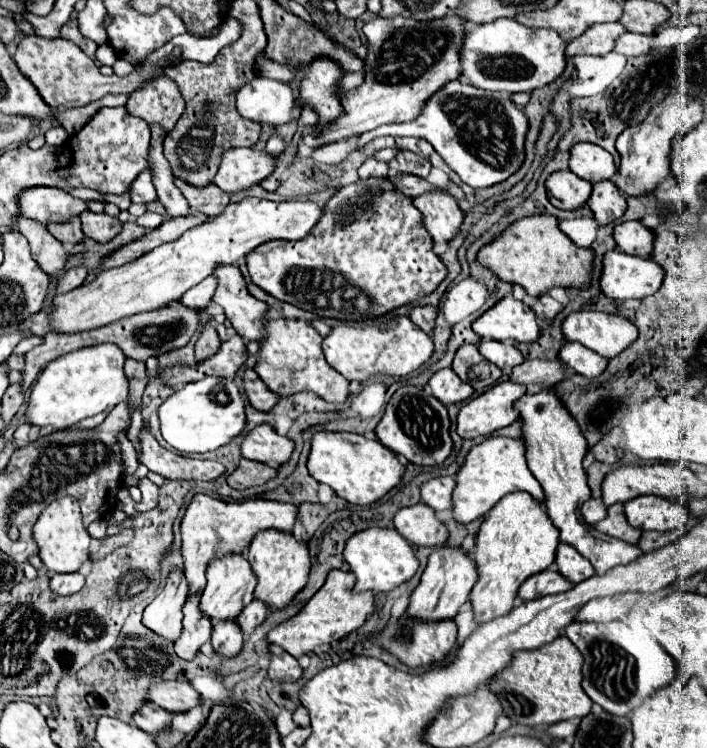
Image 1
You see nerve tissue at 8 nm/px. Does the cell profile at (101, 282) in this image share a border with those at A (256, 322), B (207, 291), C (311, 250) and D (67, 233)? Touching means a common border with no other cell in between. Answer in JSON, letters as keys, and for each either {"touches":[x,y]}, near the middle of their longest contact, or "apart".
{"A":{"touches":[223,265]},"B":{"touches":[194,285]},"C":{"touches":[288,240]},"D":"apart"}

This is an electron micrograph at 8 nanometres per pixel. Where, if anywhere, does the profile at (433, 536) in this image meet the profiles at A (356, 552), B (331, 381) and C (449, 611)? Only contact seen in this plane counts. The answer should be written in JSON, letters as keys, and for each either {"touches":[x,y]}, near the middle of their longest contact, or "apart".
{"A":{"touches":[404,537]},"B":"apart","C":{"touches":[438,546]}}

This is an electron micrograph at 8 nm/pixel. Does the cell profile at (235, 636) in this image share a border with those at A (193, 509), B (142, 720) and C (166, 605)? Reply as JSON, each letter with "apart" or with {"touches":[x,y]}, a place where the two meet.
{"A":"apart","B":"apart","C":"apart"}

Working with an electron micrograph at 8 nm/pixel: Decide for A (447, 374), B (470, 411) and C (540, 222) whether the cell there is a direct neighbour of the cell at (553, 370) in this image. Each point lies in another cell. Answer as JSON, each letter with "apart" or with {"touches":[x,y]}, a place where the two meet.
{"A":"apart","B":{"touches":[520,383]},"C":"apart"}

